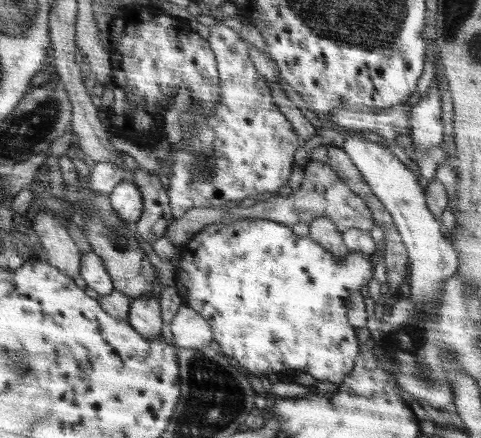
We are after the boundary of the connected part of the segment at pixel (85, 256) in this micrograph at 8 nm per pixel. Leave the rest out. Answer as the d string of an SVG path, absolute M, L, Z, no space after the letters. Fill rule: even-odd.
M92 251L81 252L80 265L80 274L78 276L84 279L86 286L96 290L99 295L107 295L115 290L103 260L96 253Z

